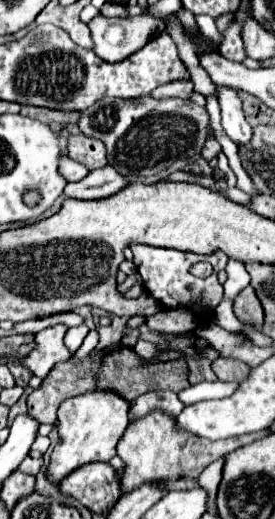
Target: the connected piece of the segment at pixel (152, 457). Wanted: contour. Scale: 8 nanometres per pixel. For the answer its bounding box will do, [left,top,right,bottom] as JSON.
[118,410,240,492]

